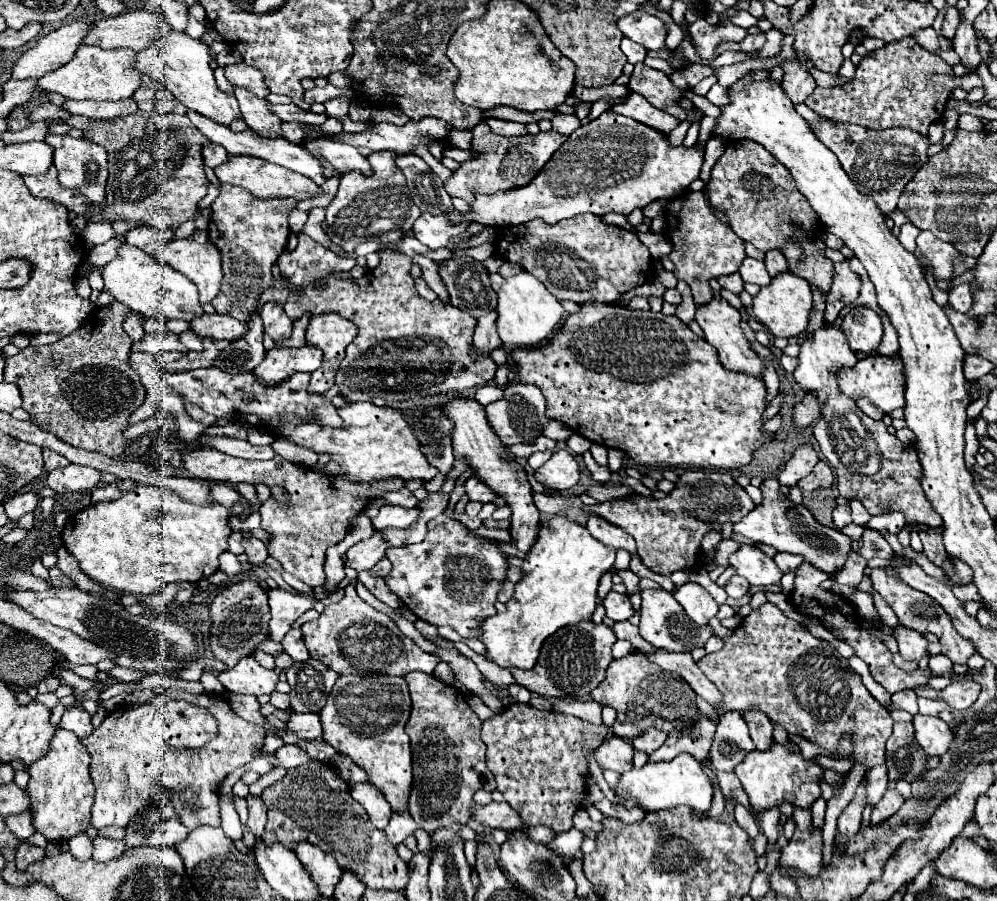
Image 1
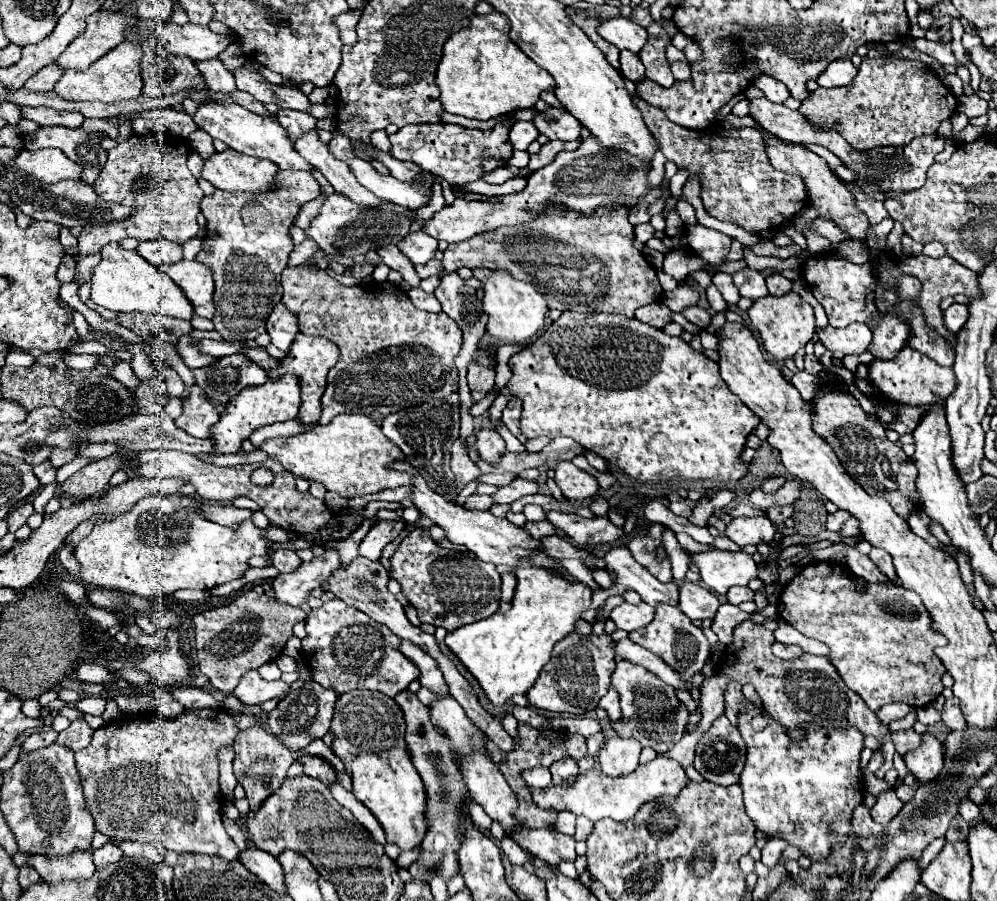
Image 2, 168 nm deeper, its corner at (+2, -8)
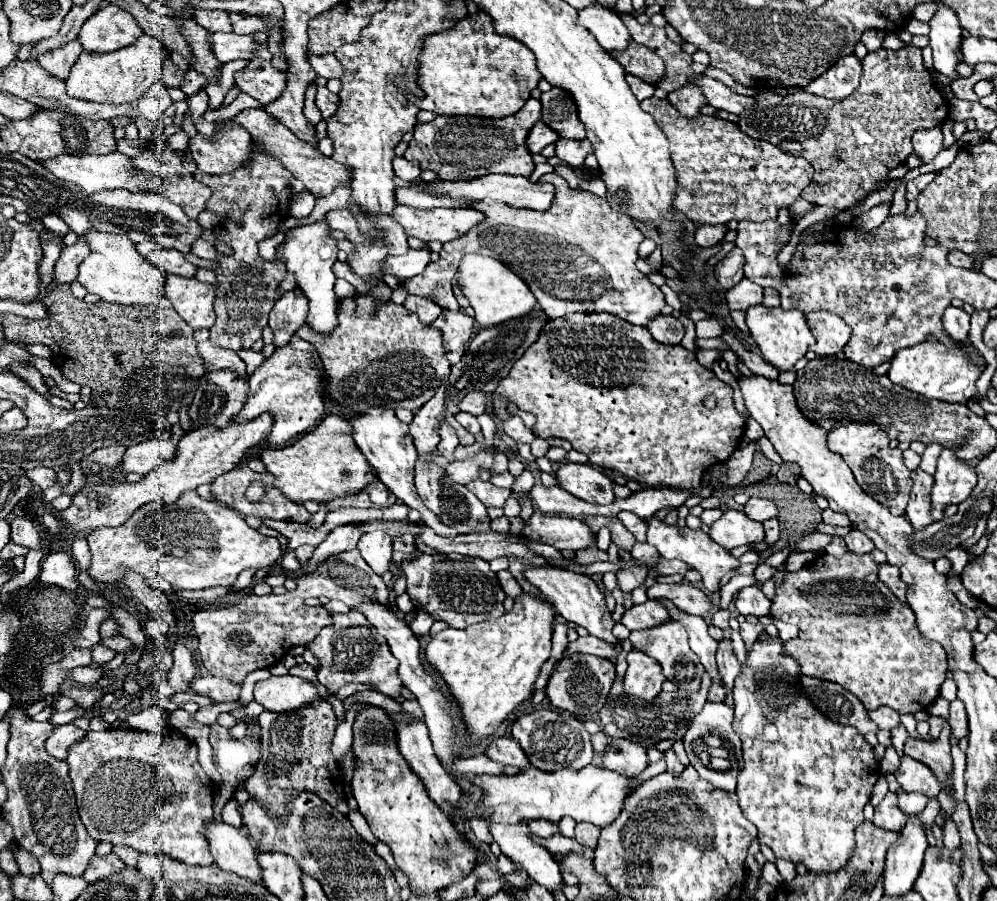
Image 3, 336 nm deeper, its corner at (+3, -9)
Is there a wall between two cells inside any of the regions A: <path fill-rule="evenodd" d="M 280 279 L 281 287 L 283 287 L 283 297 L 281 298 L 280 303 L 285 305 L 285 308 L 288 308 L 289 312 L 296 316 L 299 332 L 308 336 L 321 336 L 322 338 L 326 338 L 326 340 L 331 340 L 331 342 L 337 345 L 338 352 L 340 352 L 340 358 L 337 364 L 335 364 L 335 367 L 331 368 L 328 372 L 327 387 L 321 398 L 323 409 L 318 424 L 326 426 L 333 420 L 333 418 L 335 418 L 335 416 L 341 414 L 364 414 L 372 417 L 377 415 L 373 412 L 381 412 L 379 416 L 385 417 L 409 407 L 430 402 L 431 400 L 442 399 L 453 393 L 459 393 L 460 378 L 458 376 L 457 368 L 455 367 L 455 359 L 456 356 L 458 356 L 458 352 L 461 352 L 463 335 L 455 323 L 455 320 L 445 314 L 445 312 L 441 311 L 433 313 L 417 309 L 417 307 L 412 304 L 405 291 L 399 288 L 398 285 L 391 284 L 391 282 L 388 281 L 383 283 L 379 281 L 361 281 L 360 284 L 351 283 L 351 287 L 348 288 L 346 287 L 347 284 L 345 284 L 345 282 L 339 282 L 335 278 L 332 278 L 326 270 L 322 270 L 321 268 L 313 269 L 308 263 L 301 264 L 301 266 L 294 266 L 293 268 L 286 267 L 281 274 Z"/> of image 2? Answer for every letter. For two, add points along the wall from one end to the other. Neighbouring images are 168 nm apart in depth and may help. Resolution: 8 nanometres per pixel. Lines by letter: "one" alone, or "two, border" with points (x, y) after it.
A: one

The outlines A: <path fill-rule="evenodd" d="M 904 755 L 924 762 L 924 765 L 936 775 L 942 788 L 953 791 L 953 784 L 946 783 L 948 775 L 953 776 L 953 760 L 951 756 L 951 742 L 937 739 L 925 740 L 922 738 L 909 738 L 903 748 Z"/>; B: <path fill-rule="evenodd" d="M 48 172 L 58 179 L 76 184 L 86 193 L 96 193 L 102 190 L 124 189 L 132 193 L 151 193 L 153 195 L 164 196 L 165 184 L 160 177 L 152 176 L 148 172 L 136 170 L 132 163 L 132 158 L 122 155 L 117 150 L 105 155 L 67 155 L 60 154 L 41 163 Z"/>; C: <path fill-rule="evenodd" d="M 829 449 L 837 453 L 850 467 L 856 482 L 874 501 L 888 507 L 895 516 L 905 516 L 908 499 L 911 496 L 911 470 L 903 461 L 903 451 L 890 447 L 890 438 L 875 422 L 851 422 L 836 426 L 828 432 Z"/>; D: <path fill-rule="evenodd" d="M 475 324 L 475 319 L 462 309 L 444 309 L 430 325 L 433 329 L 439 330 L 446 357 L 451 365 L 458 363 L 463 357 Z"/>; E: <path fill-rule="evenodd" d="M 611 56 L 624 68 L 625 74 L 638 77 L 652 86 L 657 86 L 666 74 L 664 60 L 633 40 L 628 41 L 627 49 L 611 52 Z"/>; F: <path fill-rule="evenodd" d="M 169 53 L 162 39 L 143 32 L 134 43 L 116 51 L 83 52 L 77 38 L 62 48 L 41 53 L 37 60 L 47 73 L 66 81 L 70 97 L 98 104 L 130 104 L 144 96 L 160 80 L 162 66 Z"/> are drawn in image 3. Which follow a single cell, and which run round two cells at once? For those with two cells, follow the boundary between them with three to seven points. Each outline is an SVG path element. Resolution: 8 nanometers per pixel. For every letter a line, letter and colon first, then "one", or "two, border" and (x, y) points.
A: one
B: one
C: one
D: one
E: one
F: two, border (83, 52), (71, 65), (69, 74), (64, 79)

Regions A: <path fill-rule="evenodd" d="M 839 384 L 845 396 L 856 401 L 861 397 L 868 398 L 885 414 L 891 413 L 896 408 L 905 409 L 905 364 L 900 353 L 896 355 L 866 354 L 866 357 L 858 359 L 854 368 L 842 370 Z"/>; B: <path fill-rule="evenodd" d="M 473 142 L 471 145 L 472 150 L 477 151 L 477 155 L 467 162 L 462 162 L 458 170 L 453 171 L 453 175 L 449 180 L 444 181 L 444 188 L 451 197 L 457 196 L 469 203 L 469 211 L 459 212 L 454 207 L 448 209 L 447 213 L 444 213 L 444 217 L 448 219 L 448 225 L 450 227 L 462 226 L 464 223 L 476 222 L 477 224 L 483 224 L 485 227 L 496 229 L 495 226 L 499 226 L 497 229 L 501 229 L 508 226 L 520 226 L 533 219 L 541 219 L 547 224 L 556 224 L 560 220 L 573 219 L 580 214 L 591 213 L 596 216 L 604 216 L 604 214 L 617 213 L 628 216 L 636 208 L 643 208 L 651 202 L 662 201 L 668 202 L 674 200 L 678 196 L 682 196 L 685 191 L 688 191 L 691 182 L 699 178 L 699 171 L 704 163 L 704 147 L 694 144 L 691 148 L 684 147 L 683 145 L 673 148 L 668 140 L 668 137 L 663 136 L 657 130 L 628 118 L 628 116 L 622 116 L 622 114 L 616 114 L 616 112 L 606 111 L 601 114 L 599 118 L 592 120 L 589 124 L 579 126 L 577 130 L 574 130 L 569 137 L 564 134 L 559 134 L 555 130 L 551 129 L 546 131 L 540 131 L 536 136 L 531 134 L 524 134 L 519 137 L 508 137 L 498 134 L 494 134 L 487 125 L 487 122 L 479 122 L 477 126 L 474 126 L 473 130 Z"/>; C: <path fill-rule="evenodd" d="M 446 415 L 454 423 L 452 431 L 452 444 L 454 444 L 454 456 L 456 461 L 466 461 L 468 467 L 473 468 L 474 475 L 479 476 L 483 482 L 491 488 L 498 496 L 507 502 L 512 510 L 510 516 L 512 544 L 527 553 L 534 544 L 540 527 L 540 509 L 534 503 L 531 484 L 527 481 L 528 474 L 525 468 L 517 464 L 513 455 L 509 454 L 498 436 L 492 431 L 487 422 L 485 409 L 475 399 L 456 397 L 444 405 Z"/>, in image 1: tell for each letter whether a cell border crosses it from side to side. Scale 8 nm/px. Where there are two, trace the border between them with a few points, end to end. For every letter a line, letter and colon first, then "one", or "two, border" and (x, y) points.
A: one
B: two, border (567, 136), (540, 170), (525, 184), (493, 192), (476, 192), (470, 203)
C: one

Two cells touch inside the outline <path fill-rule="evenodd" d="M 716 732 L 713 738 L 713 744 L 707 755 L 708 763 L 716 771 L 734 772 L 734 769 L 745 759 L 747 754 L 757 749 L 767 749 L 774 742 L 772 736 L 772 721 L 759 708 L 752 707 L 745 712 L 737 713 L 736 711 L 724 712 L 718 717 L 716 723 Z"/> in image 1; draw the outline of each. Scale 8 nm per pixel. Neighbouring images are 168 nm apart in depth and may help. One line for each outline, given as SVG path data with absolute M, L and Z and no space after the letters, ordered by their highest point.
M752 707L740 713L747 723L751 739L757 749L767 749L774 742L772 721L759 708Z
M736 711L724 712L718 717L713 744L707 755L708 763L716 771L734 772L734 769L755 750L747 723Z

